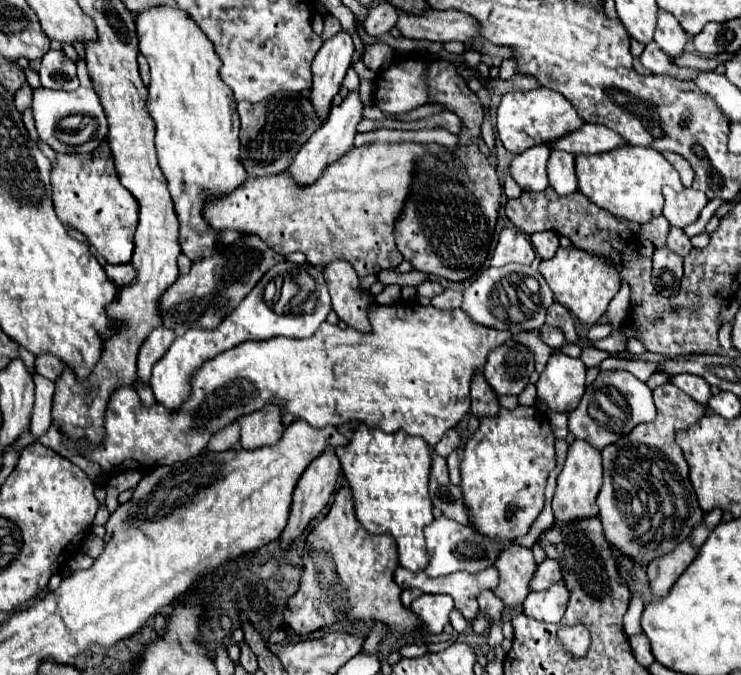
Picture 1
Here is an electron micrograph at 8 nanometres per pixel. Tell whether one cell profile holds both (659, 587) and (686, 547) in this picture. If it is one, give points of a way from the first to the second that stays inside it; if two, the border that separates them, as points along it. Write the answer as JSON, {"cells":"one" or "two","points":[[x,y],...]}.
{"cells":"one","points":[[670,566]]}

